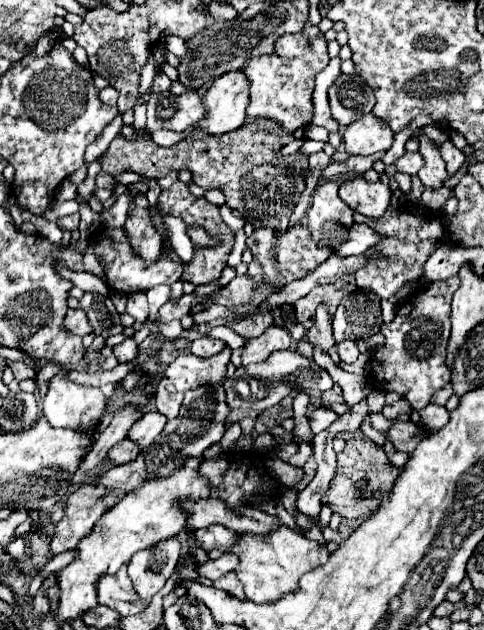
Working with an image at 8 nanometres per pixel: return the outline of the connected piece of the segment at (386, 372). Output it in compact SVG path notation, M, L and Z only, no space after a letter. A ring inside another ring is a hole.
M457 276L449 280L431 282L425 290L417 294L415 304L405 304L401 308L411 308L411 312L399 310L395 320L381 328L385 336L385 346L377 350L371 358L373 378L377 388L389 392L405 394L409 404L415 410L421 410L429 404L433 392L443 388L451 380L451 370L445 366L447 342L449 342L449 304L453 292L459 288Z

